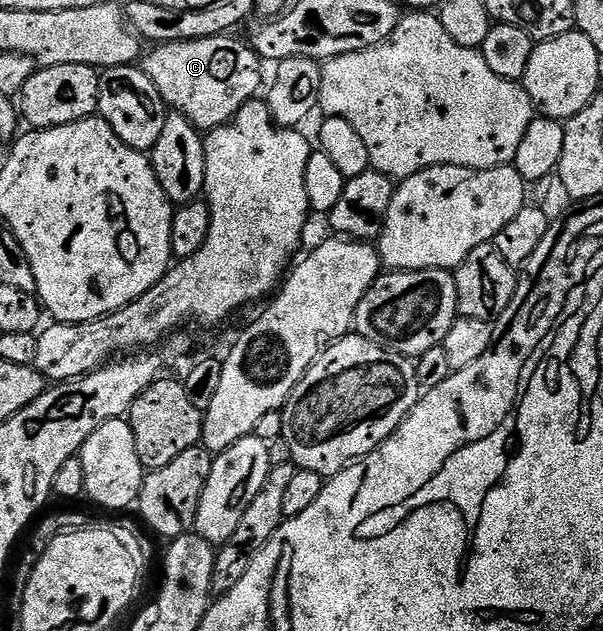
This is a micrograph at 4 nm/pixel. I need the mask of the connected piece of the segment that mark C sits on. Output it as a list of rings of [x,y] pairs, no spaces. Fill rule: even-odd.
[[[229,34],[200,41],[163,43],[145,52],[142,72],[156,85],[171,112],[184,116],[199,132],[209,133],[236,117],[240,109],[259,94],[263,60],[253,46],[230,39]]]

